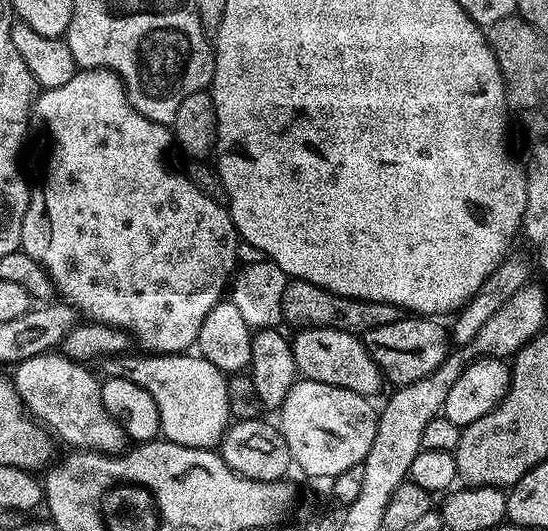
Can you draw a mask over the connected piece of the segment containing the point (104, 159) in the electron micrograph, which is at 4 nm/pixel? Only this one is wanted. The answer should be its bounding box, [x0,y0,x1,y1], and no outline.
[21,69,241,354]

